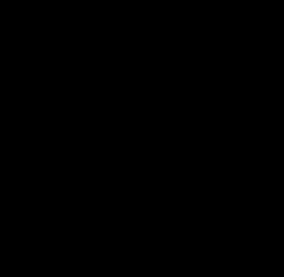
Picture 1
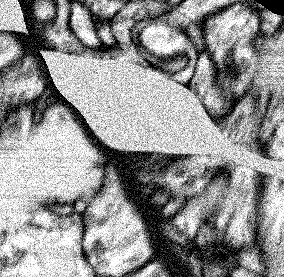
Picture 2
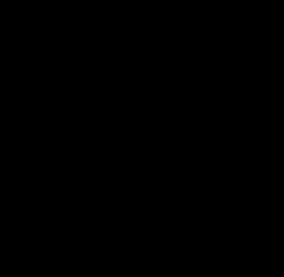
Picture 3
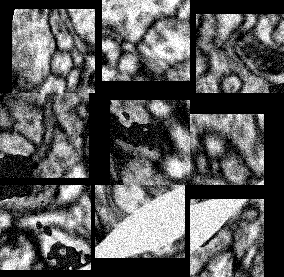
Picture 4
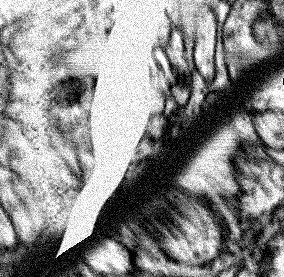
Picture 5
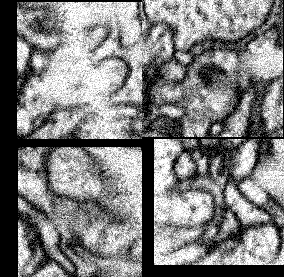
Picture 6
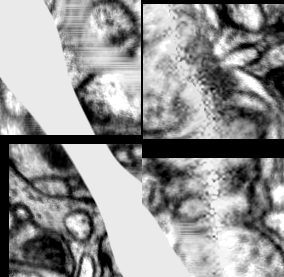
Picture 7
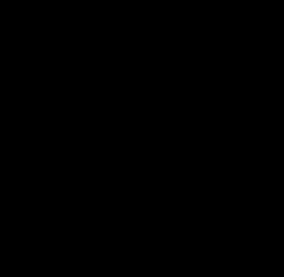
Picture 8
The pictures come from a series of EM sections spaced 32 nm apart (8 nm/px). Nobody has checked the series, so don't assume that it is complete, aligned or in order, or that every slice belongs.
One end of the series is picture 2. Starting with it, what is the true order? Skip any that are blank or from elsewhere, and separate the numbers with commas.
2, 4, 7, 6, 5

